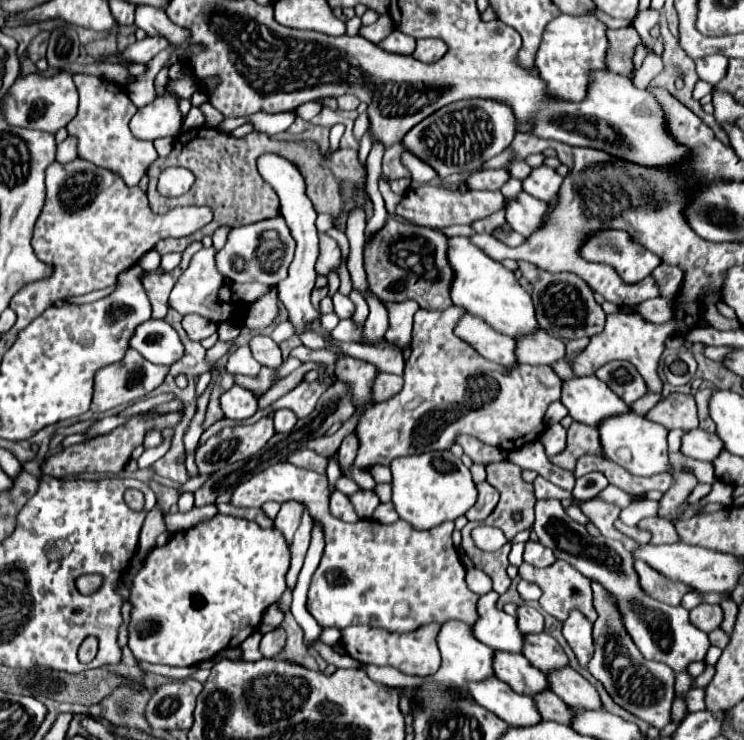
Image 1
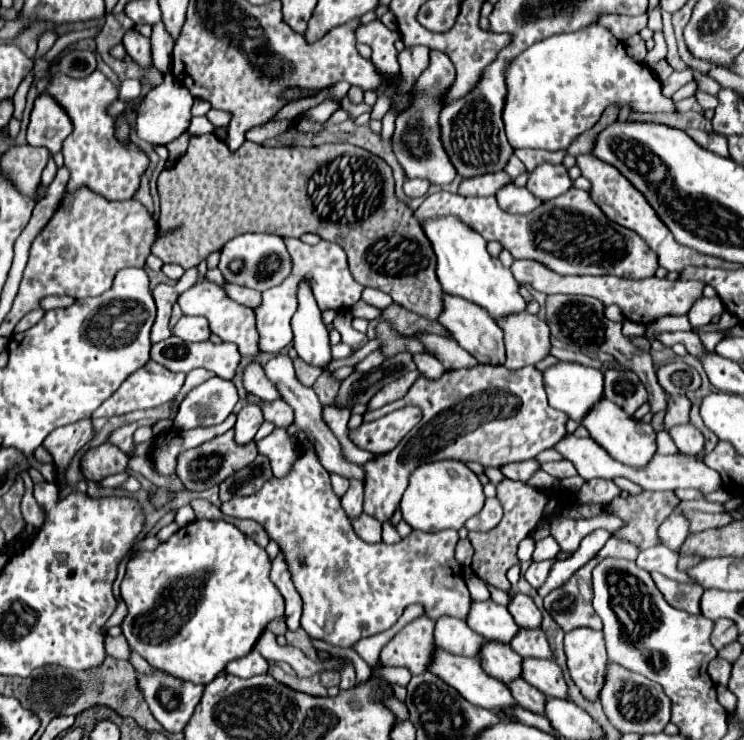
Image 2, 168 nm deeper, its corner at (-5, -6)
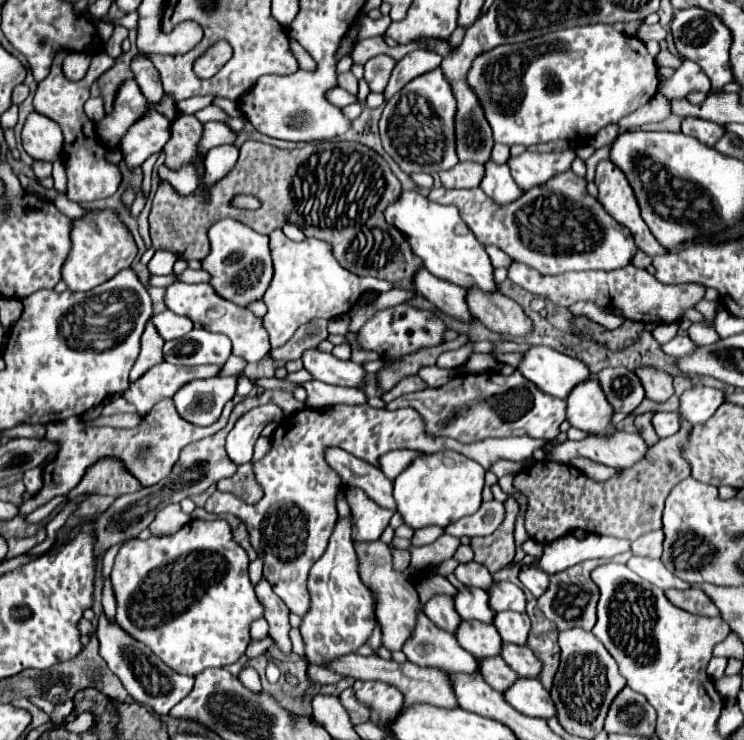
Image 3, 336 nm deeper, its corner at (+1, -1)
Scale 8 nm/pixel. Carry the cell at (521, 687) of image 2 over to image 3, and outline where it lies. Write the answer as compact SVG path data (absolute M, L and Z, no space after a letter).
M490 657L490 659L478 659L478 669L482 673L482 677L486 679L486 683L490 687L494 687L496 691L504 691L506 687L510 687L518 675L514 675L514 671L502 661L502 657Z

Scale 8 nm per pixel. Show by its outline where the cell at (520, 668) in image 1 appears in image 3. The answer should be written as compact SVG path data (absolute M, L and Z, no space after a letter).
M462 621L458 631L456 631L456 639L476 659L500 655L502 639L500 639L500 635L492 623Z

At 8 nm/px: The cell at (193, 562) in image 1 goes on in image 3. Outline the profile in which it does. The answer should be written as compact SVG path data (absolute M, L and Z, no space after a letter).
M190 521L180 531L146 541L126 541L112 569L112 589L116 597L116 623L134 639L146 643L176 673L196 677L208 667L226 667L236 663L250 643L250 623L262 617L262 605L256 599L254 585L248 579L248 555L232 541L226 521Z

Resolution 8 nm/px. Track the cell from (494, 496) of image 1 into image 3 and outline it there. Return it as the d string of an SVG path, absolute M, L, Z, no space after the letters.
M484 501L482 507L468 517L462 517L454 523L450 523L444 531L454 537L484 537L498 529L498 525L504 519L504 503L500 501Z

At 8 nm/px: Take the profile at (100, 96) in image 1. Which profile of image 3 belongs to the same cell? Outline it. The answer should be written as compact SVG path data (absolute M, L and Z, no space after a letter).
M60 51L50 67L50 73L44 81L38 83L36 95L34 95L34 109L40 115L46 115L48 119L54 119L54 123L60 125L62 133L64 133L64 159L66 159L66 173L68 173L68 199L76 201L76 203L88 203L88 201L96 201L96 199L104 199L110 197L118 191L120 185L120 169L118 165L112 165L106 161L106 147L102 145L102 141L98 139L96 131L94 131L94 123L84 115L84 103L90 95L90 85L106 71L114 65L114 59L102 51L98 55L94 55L92 65L86 73L84 79L80 81L70 81L64 77L62 73L62 62L67 51Z

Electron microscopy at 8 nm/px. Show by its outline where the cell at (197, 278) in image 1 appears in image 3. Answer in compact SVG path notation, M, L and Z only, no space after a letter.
M172 283L166 289L164 303L172 313L184 315L184 317L192 319L194 323L200 323L206 331L222 333L222 335L230 337L232 355L238 355L238 357L246 359L248 363L256 363L270 353L270 339L266 335L266 329L262 327L262 319L256 317L250 309L242 309L242 307L218 297L208 283L196 283L196 285Z

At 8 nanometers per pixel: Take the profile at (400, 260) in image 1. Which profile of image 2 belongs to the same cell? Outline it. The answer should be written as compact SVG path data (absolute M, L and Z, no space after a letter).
M216 134L190 136L186 154L176 160L172 168L164 168L156 184L160 196L158 224L164 236L156 240L152 254L164 264L172 262L188 270L208 258L210 252L222 250L228 240L246 232L268 232L282 238L300 238L306 232L314 232L322 240L336 242L344 248L350 272L362 286L382 290L396 304L430 320L438 320L444 308L444 292L436 280L432 242L424 236L412 210L394 196L390 166L364 148L352 144L270 148L246 140L236 152L232 152Z

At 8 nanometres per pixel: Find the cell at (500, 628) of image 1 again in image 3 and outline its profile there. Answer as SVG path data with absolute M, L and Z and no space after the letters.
M458 587L454 603L462 619L478 619L482 623L492 623L494 619L494 611L488 605L488 593L484 589Z

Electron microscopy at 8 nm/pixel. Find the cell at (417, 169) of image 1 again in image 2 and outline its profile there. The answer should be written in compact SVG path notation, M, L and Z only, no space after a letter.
M430 50L430 64L420 74L420 80L416 82L416 100L414 104L402 112L396 118L396 130L392 136L392 150L404 168L408 178L426 178L430 184L446 186L454 180L456 170L452 168L442 144L440 144L440 130L438 130L438 114L440 114L440 98L446 92L446 88L454 80L454 66L450 58L444 52Z

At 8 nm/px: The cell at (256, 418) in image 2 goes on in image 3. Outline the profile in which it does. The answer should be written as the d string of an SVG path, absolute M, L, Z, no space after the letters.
M274 403L260 405L260 407L252 409L252 411L248 411L246 415L242 415L236 421L234 429L230 431L230 435L226 439L226 451L228 451L230 461L236 463L236 465L242 465L242 463L252 461L254 443L260 437L262 429L268 423L274 423L274 421L278 423L282 419L284 419L284 413Z

